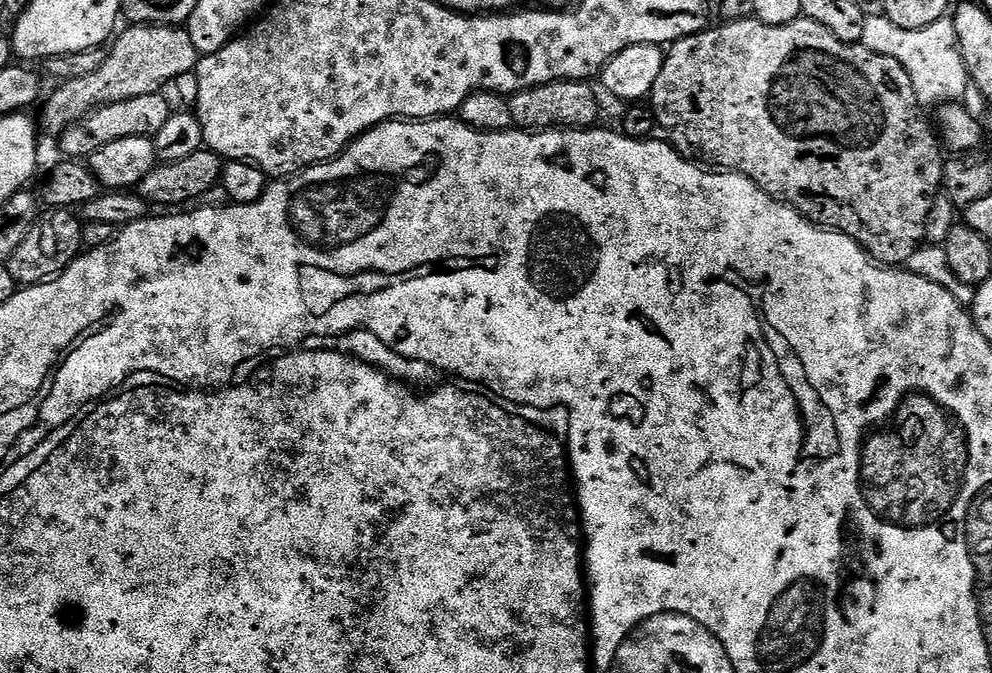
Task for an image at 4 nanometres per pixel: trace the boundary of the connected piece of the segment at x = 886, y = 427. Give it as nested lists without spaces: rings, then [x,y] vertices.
[[[908,388],[908,392],[900,392],[896,408],[892,408],[884,420],[872,420],[872,424],[860,432],[860,444],[856,444],[856,492],[860,492],[860,500],[864,500],[864,508],[868,508],[868,516],[872,516],[876,524],[884,524],[884,528],[896,528],[896,532],[928,532],[928,528],[944,528],[944,524],[952,520],[952,512],[956,512],[964,488],[968,488],[968,472],[972,472],[972,432],[968,432],[964,416],[960,416],[956,408],[948,408],[940,396],[932,396],[928,388]]]

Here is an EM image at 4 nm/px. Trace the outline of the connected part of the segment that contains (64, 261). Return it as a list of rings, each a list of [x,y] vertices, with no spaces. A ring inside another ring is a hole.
[[[48,208],[41,211],[30,234],[22,238],[18,250],[8,259],[7,268],[14,274],[17,285],[44,284],[63,274],[81,255],[84,248],[84,224],[81,217],[70,208]]]

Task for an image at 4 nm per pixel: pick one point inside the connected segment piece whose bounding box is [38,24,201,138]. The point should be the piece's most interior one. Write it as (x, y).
(146, 57)

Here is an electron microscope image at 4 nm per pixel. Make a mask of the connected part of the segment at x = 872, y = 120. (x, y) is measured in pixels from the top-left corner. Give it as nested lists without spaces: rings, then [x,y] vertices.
[[[755,18],[744,19],[729,19],[724,22],[728,24],[721,28],[709,26],[703,32],[676,41],[667,49],[650,97],[650,107],[656,116],[659,131],[665,132],[663,135],[672,147],[687,160],[697,160],[701,165],[725,172],[738,172],[750,178],[767,196],[780,204],[789,204],[811,224],[819,224],[822,228],[854,238],[854,242],[861,244],[876,263],[885,266],[907,265],[910,254],[917,252],[925,243],[926,222],[930,218],[933,202],[942,192],[946,159],[945,153],[940,153],[942,144],[937,129],[928,125],[924,117],[925,109],[918,94],[914,94],[914,82],[910,82],[910,74],[906,74],[906,70],[894,58],[878,54],[861,43],[844,44],[834,38],[826,26],[807,18],[795,20],[786,26],[766,26]]]

